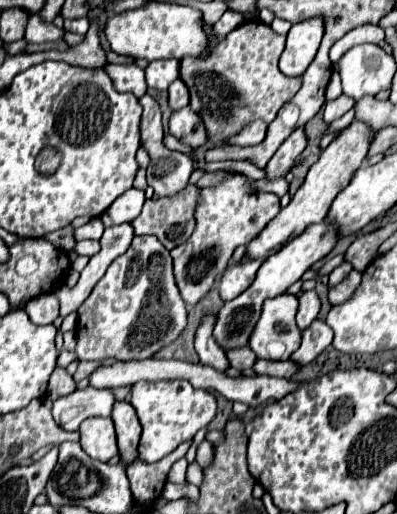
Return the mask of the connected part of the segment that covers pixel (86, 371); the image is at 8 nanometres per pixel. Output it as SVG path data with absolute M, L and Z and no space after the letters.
M110 358L107 360L102 360L102 361L80 361L78 368L76 370L76 372L74 373L74 375L72 376L73 379L75 380L75 382L79 382L84 378L87 378L89 376L89 374L91 374L91 372L93 372L93 370L95 370L95 368L97 368L97 366L100 365L109 365L109 364L113 364L115 362L115 359Z

